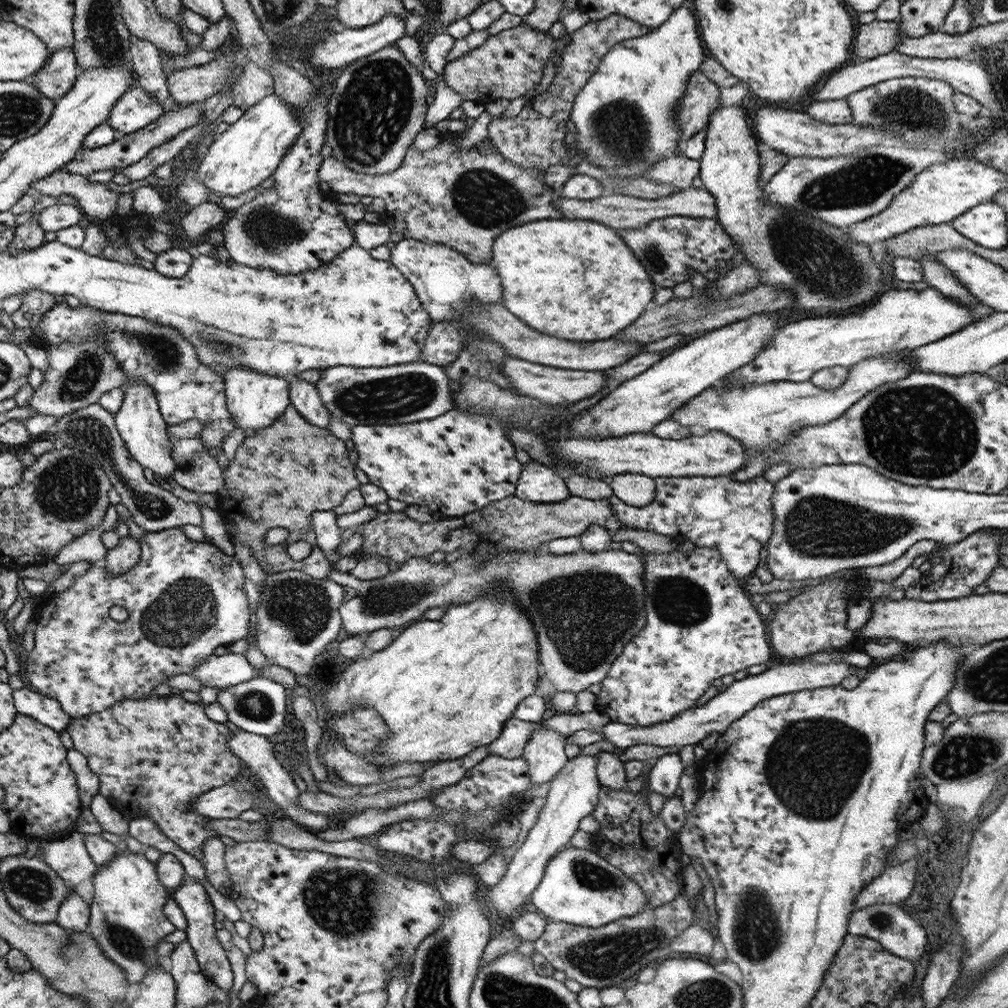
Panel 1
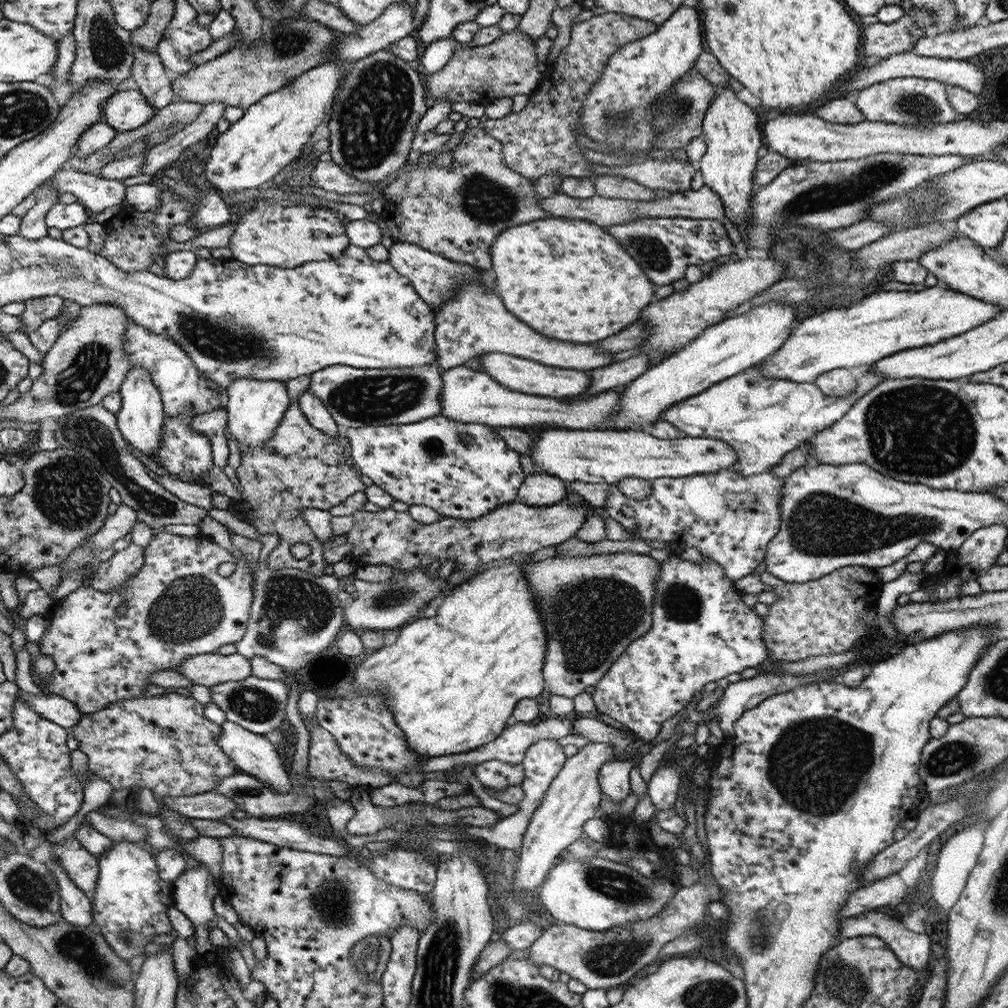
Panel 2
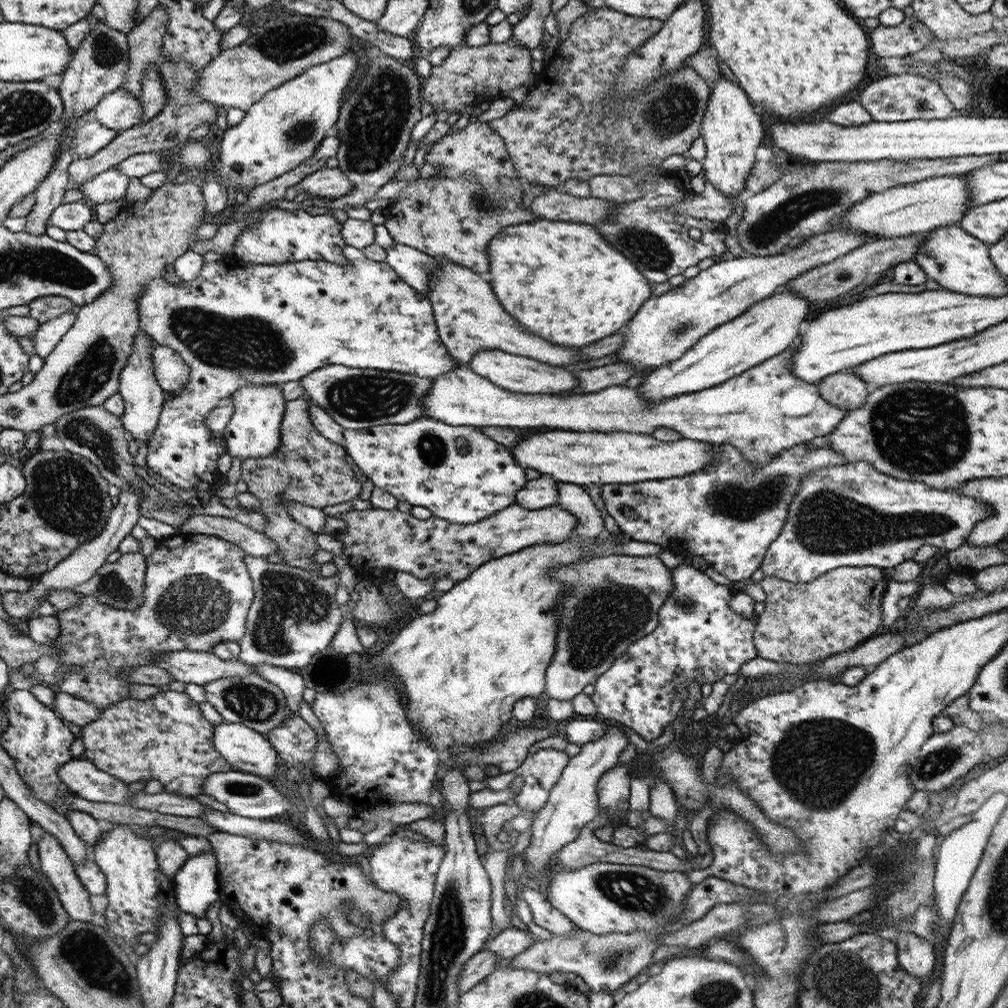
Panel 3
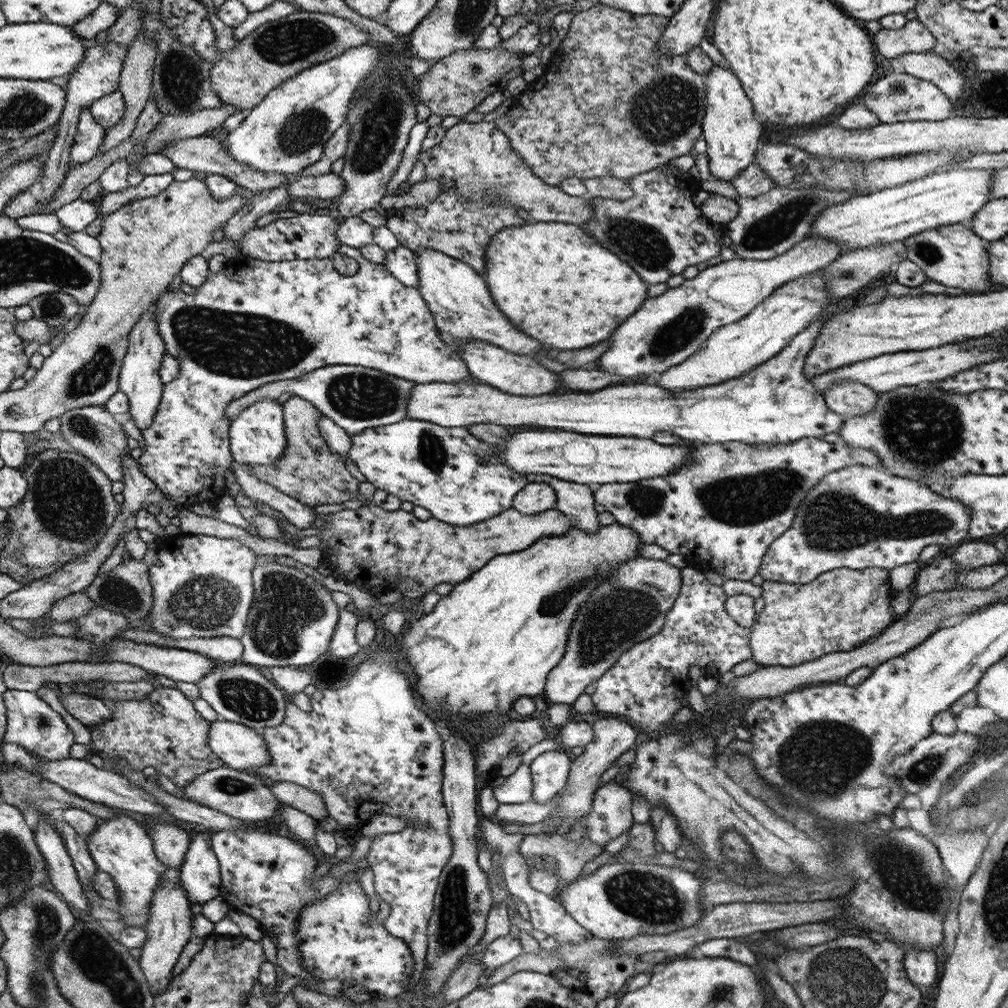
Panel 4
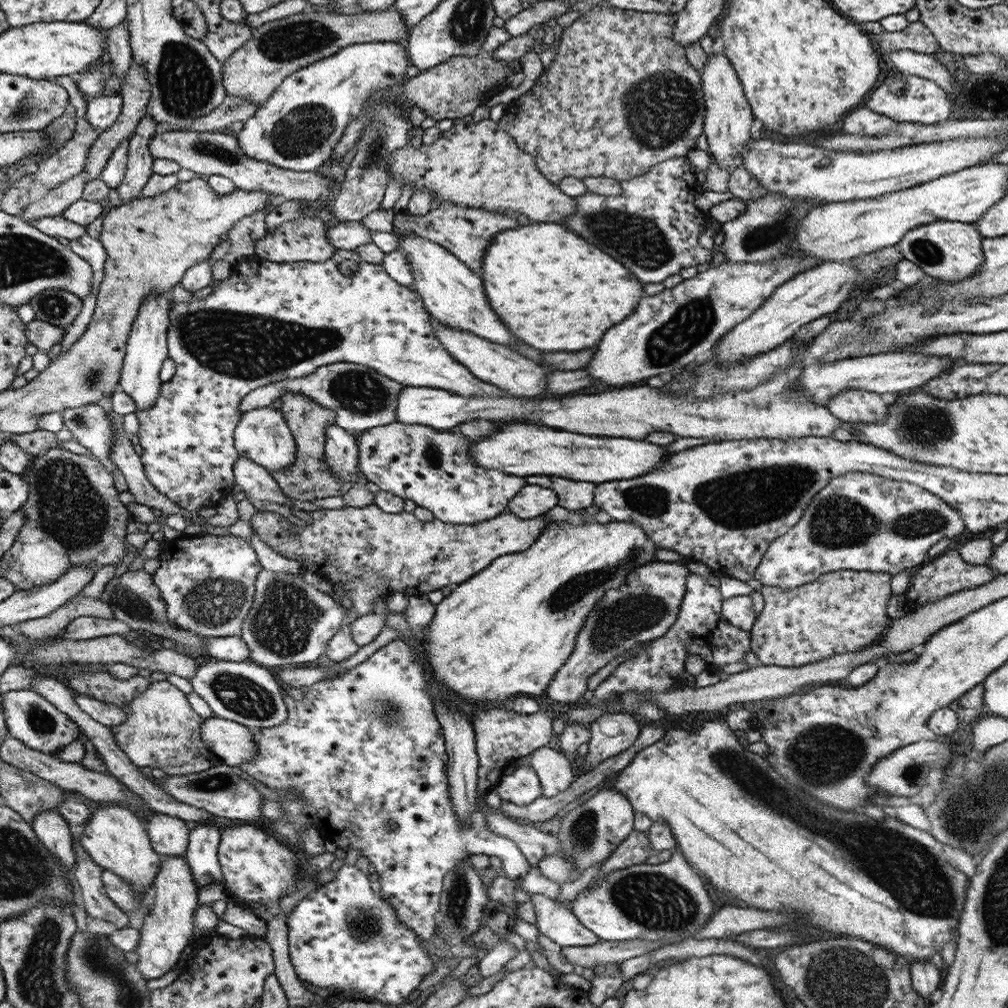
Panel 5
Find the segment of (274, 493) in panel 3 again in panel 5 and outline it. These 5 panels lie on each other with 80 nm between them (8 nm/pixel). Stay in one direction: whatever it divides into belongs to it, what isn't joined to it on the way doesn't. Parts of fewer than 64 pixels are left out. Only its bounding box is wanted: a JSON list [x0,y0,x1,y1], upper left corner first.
[271,391,356,502]

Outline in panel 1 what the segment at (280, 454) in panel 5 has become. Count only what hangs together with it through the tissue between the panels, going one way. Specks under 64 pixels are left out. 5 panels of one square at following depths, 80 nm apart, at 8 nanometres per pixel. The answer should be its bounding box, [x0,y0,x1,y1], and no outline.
[222,366,292,435]

